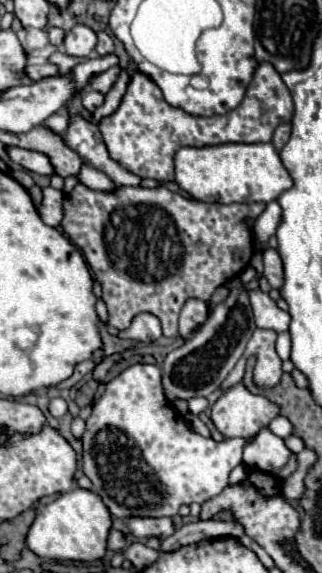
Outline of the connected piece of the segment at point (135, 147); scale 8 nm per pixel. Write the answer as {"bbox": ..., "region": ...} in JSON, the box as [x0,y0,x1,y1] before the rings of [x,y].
{"bbox":[99,64,293,182],"region":[[[273,64],[257,66],[253,80],[245,92],[245,98],[235,110],[223,116],[215,114],[209,118],[193,116],[181,108],[169,106],[159,86],[143,72],[135,72],[131,76],[125,96],[121,98],[121,104],[113,114],[105,116],[99,122],[99,130],[103,134],[103,142],[107,146],[109,156],[119,166],[133,172],[139,178],[173,182],[175,180],[173,156],[179,148],[183,146],[201,148],[227,142],[271,142],[273,130],[279,124],[289,122],[291,116],[293,116],[293,100]]]}

